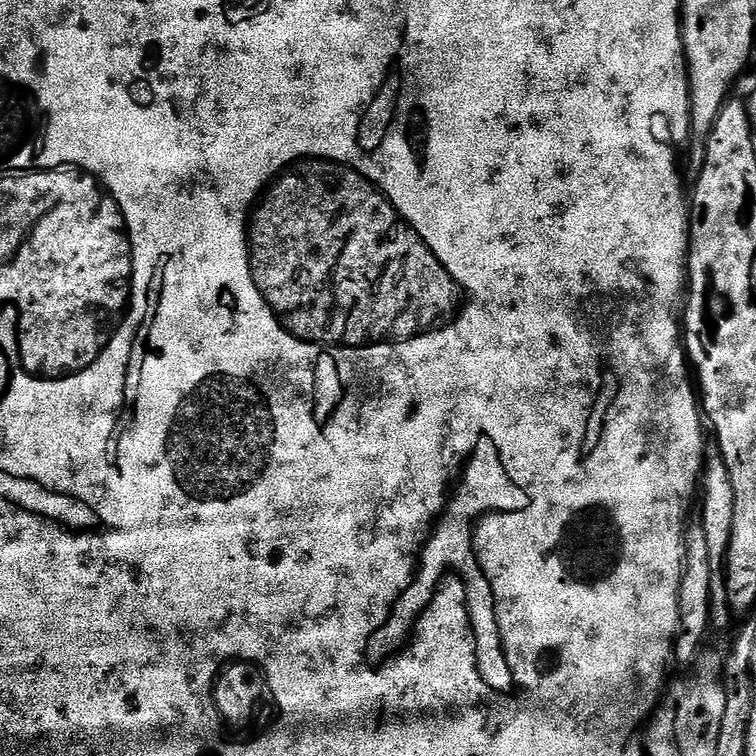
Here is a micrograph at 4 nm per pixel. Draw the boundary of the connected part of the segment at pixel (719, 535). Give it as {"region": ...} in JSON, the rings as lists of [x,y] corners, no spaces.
{"region":[[[714,442],[705,445],[701,502],[702,517],[700,517],[700,523],[703,526],[703,534],[706,535],[706,546],[710,555],[710,625],[712,627],[716,622],[716,616],[720,616],[720,612],[724,612],[724,616],[734,616],[732,608],[729,606],[728,587],[725,584],[730,530],[733,528],[734,488],[733,483],[730,482],[729,471],[726,470],[725,460],[721,457],[720,448]]]}

